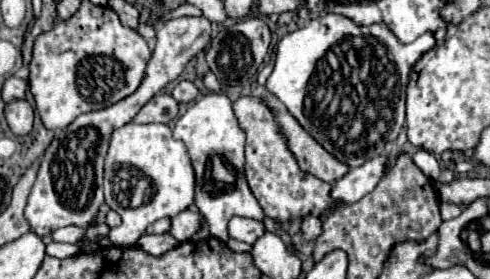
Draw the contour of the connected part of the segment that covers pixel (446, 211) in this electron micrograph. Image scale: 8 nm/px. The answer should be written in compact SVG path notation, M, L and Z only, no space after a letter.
M439 203L439 211L441 211L441 217L443 219L455 219L455 217L459 217L465 209L467 209L469 205L455 205L455 203Z

